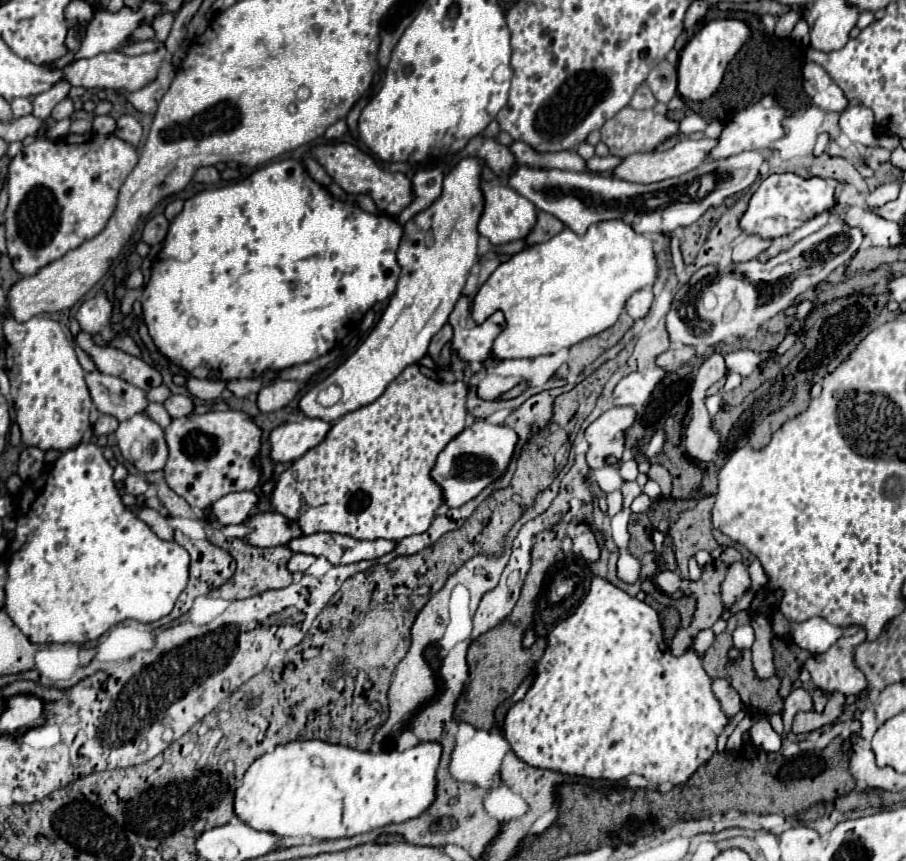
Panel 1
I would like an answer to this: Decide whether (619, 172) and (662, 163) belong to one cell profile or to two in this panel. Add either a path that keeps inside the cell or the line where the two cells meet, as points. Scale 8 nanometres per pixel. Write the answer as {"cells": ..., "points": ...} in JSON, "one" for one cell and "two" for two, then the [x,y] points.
{"cells":"one","points":[[641,167]]}

